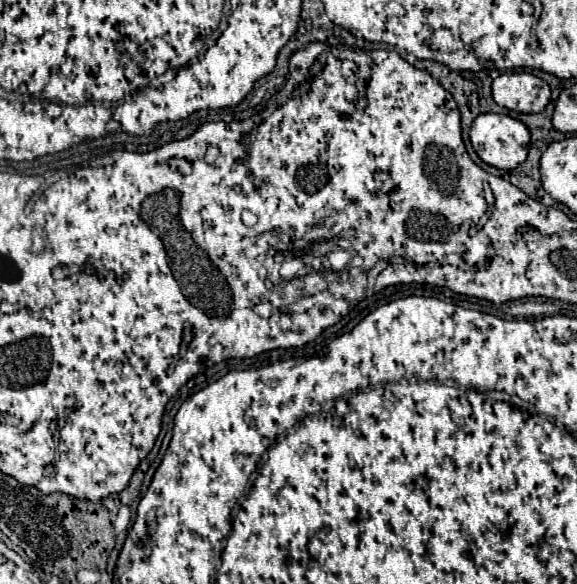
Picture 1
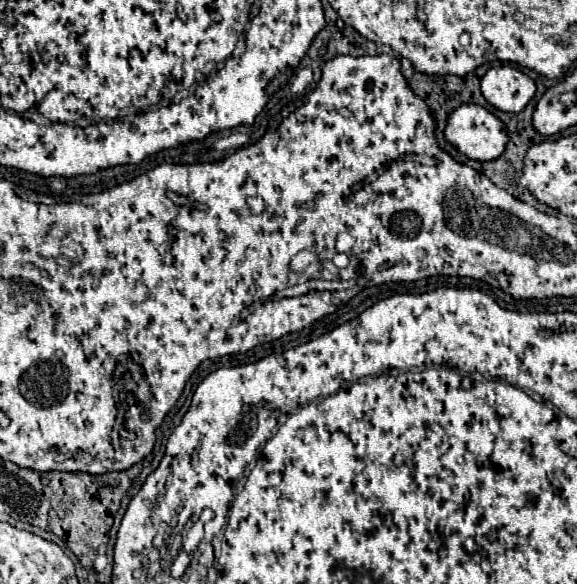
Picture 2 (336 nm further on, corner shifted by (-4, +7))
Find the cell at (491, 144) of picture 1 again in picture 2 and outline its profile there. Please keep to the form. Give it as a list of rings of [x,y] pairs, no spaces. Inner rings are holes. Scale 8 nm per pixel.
[[[461,105],[461,107],[457,107],[447,119],[445,139],[449,143],[453,143],[469,159],[477,159],[477,161],[493,161],[493,159],[497,159],[505,151],[505,147],[509,143],[505,123],[497,115],[493,115],[491,111],[481,107],[481,105]]]

